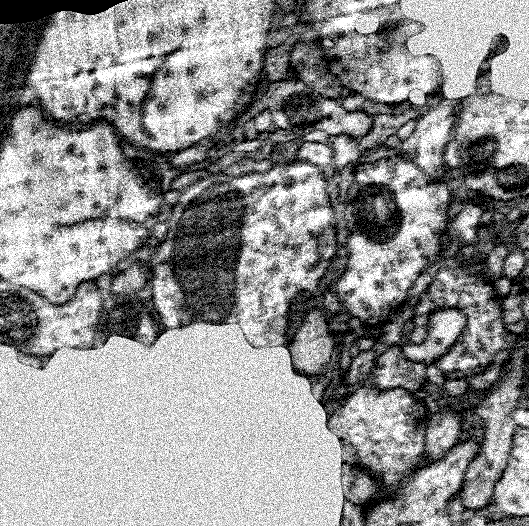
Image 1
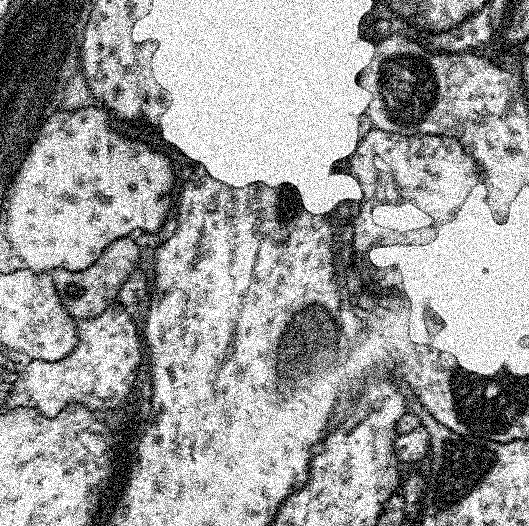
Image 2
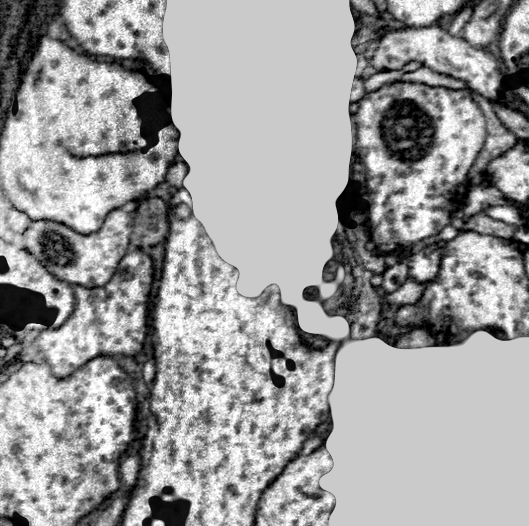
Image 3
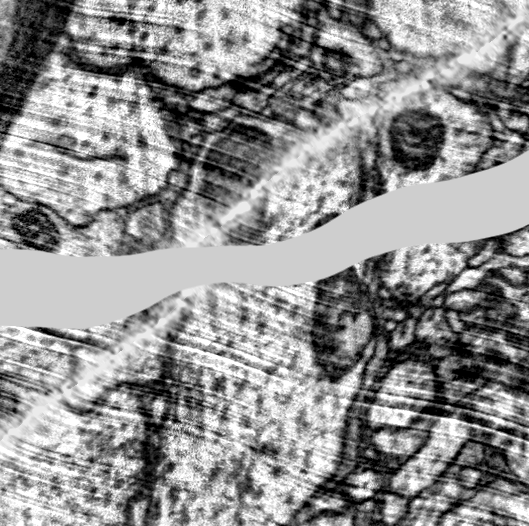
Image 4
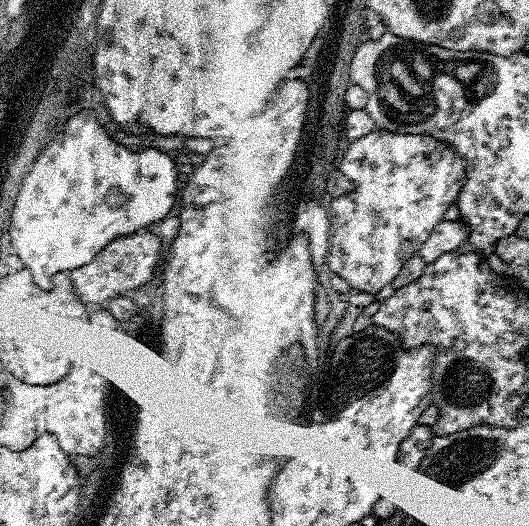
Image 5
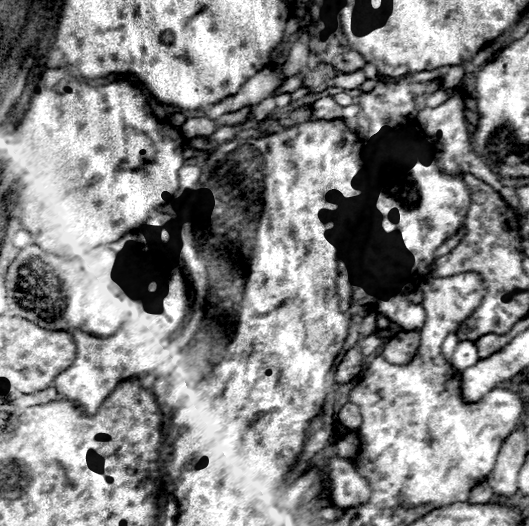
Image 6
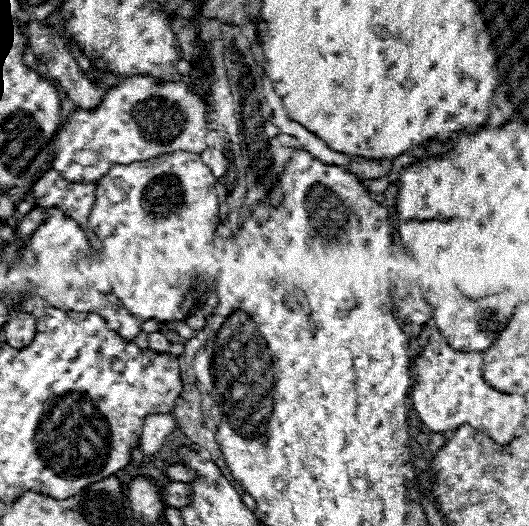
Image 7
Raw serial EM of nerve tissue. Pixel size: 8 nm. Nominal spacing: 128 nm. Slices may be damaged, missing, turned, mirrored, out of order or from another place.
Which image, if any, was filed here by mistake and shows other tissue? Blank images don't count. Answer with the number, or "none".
none

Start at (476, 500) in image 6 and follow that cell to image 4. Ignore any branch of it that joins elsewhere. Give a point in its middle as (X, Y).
(470, 477)

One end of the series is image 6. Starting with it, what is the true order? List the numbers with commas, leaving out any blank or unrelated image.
6, 1, 4, 3, 7, 2, 5

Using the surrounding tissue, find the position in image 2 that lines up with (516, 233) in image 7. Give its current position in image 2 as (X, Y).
(57, 198)

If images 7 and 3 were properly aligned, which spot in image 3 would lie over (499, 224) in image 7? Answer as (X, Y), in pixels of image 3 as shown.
(72, 162)

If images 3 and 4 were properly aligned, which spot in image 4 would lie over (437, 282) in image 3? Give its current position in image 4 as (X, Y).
(449, 324)

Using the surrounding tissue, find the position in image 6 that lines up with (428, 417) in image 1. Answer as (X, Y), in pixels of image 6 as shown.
(448, 386)

